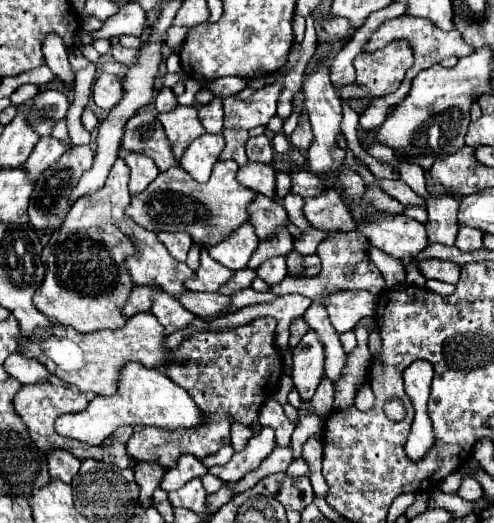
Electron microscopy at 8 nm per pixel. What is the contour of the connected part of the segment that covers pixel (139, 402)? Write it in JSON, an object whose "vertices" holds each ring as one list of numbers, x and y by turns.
{"vertices":[[126,363,120,375,118,393,112,397,94,397,82,413,66,413,56,419,56,433,88,443,100,445,106,437,112,435,120,425,140,425,140,427,158,427,164,431,194,429,206,423,206,417,198,405,190,399,188,391,178,387,158,369,146,369,142,363]]}

